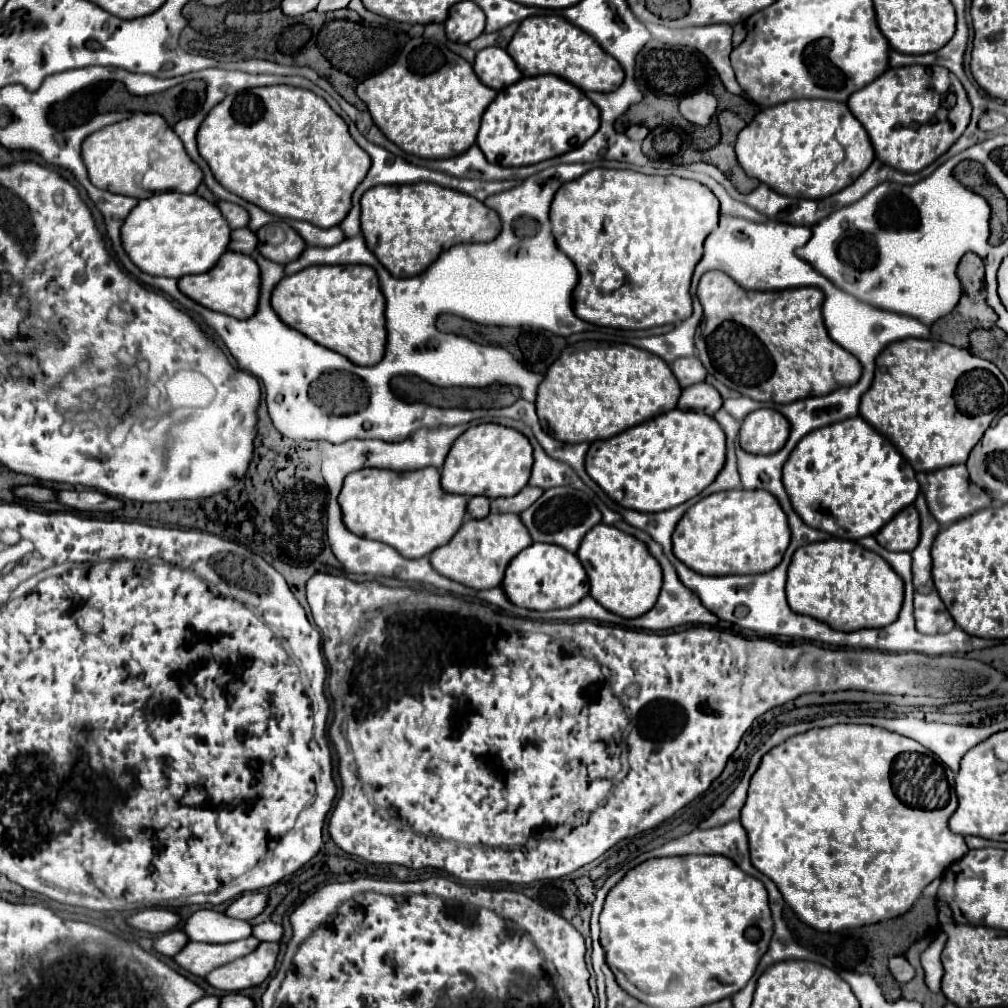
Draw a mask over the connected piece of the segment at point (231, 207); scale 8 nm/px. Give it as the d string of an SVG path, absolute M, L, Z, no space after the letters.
M218 202L218 208L222 210L224 218L228 220L228 224L232 228L244 228L244 226L248 226L250 218L248 218L248 212L242 206L236 206L232 202Z

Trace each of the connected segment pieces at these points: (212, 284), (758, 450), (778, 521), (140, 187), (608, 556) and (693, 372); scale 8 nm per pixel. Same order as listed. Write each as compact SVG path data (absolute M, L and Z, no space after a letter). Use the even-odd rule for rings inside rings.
M226 252L212 270L204 274L184 276L178 282L184 294L200 302L202 306L208 306L210 310L216 310L216 312L222 312L222 314L228 314L240 320L256 314L256 306L260 298L260 268L252 256L238 254L238 252Z
M760 408L746 416L740 428L740 446L752 454L772 454L784 446L790 422L774 408Z
M764 490L716 492L696 502L678 522L672 544L680 562L700 574L758 574L780 564L790 544L788 518L776 496Z
M136 112L130 118L90 134L82 144L82 158L90 182L102 190L148 198L156 192L192 194L202 184L202 170L188 158L178 134L160 114Z
M598 524L584 536L576 556L590 576L592 598L596 598L596 602L600 602L606 610L612 610L624 618L636 618L654 606L662 586L660 564L650 554L648 546L638 538L614 526Z
M696 356L678 358L676 362L670 364L670 368L672 368L672 372L674 372L674 376L682 388L704 382L704 378L706 378L706 370L704 370L704 366L700 366L700 360Z

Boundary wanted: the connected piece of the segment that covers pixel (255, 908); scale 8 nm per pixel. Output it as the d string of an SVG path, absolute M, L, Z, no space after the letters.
M250 892L250 894L240 896L236 902L232 902L226 914L238 920L252 920L266 908L266 904L268 904L266 892Z

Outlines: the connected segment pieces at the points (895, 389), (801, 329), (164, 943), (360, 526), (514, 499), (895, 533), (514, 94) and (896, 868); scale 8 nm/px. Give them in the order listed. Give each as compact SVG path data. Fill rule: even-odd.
M920 338L894 342L876 358L874 382L862 396L860 416L870 422L874 430L884 434L916 472L962 464L996 418L996 410L978 416L956 410L956 382L962 374L976 368L990 370L990 374L996 376L994 382L1004 382L992 362L970 354L970 350Z
M712 270L700 278L696 294L704 308L704 318L698 328L696 340L704 340L712 366L738 384L762 386L764 402L788 404L798 398L824 396L836 388L852 386L856 380L860 380L862 366L858 358L844 350L840 344L836 344L826 332L822 318L824 292L820 288L748 292L738 286L728 274Z
M170 930L156 940L154 950L164 956L176 956L188 942L190 942L190 938L184 936L182 930Z
M364 468L346 476L338 496L346 528L356 536L384 542L404 558L420 558L446 544L462 526L466 496L444 492L438 468L412 472L392 472L384 468Z
M526 486L516 496L510 496L510 498L494 498L490 502L490 510L492 512L514 512L514 514L520 514L528 506L532 506L542 496L542 492L544 490L540 490L536 486Z
M908 506L892 518L874 538L880 546L892 552L912 552L918 546L920 540L920 520L918 510L914 506Z
M542 74L542 76L522 78L516 84L498 92L498 96L492 100L492 104L484 112L476 144L480 146L480 150L492 164L528 166L528 164L536 164L536 162L548 160L552 156L564 154L564 152L584 144L598 128L600 128L600 112L596 110L592 100L580 88L572 86L570 82L566 82L564 78L558 78L554 74ZM572 138L578 144L570 144Z
M836 724L830 728L812 728L804 734L798 734L786 740L784 744L778 744L762 758L750 782L748 800L742 810L742 826L748 832L752 866L758 868L762 874L766 874L770 880L774 880L784 900L792 906L792 910L800 916L800 920L808 922L808 926L822 932L838 932L844 928L860 928L866 924L876 924L906 914L912 908L912 904L918 900L922 890L934 878L938 878L948 866L952 866L952 862L958 862L960 858L964 858L964 854L968 854L964 838L950 832L948 828L948 818L954 814L956 808L958 800L954 794L954 772L948 766L944 766L944 762L940 762L938 756L932 754L928 748L906 736L888 732L884 728Z

